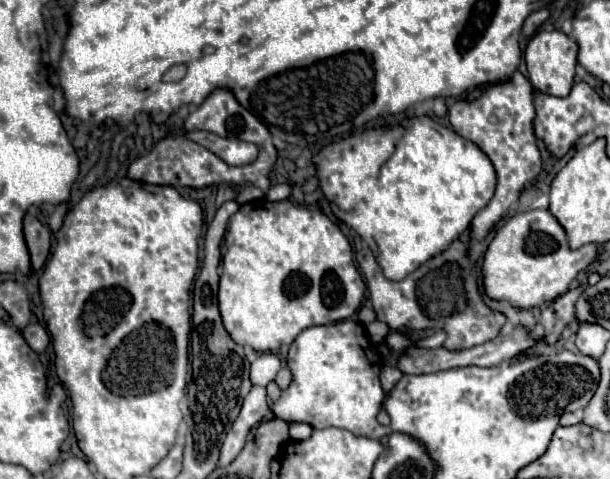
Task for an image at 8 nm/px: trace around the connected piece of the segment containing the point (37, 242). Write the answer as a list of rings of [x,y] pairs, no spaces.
[[[25,214],[23,232],[25,232],[25,242],[27,242],[27,248],[29,248],[29,254],[31,254],[33,270],[39,270],[45,264],[49,248],[51,248],[49,228],[45,224],[41,224],[35,216]]]

